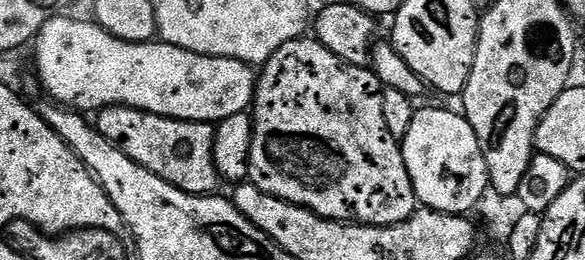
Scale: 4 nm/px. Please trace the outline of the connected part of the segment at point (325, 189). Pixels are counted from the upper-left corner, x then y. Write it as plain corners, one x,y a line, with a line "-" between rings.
301,36
282,44
274,56
264,63
256,80
256,96
250,107
254,124
254,140
250,144
250,172
247,181
257,186
270,196
278,196
295,206
305,206
320,218
328,218
332,222
358,222
362,226
393,226
406,220
418,209
416,193
410,180
410,172
406,172
404,151
401,143
390,136
390,128
386,128
386,119
382,116
382,96
385,87
381,86
378,76
368,66
355,66
330,52
315,37

